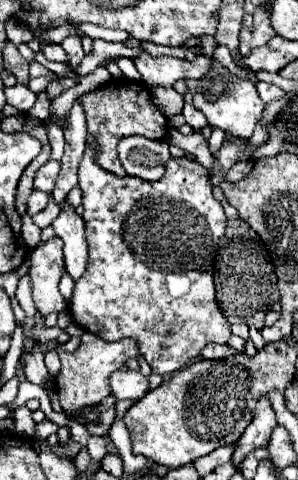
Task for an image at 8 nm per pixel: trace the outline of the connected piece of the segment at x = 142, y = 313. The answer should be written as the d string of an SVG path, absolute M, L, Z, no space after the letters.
M94 146L86 148L78 168L90 260L84 276L74 284L68 312L72 312L76 326L102 340L136 340L150 368L160 376L168 376L196 360L206 344L226 342L232 334L214 292L214 258L218 240L226 230L226 214L212 194L208 170L196 160L170 158L164 176L158 182L146 182L132 176L112 176L96 164L94 154Z

